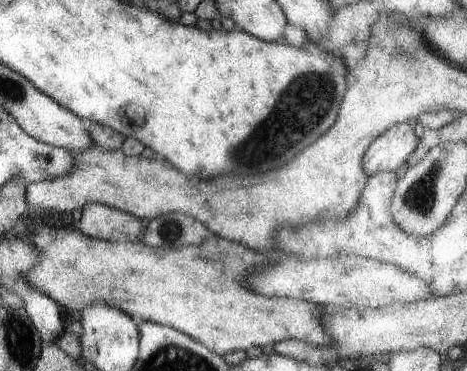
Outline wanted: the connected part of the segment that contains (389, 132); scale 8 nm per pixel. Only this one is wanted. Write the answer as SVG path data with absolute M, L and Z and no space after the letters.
M413 121L399 122L383 131L380 136L377 136L372 141L372 144L367 147L365 153L362 155L363 173L367 177L379 172L395 172L401 165L407 162L407 157L411 155L419 142L419 138L413 130L413 124Z

